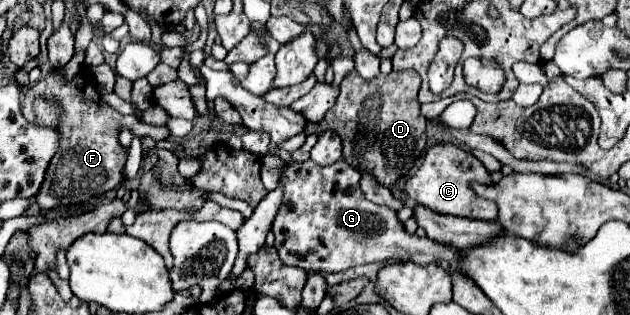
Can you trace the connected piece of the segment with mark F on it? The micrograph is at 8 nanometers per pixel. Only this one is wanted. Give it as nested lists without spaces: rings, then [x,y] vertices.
[[[83,68],[81,72],[83,74],[79,74],[73,82],[67,84],[61,82],[57,76],[49,74],[47,78],[39,80],[33,88],[25,92],[25,100],[22,102],[22,113],[31,122],[35,120],[35,110],[33,110],[35,98],[53,98],[55,104],[61,108],[59,126],[57,126],[57,130],[61,130],[59,148],[45,172],[45,180],[39,188],[39,194],[35,196],[41,210],[87,202],[95,196],[113,190],[117,184],[123,182],[123,168],[129,152],[119,144],[119,128],[121,124],[135,126],[137,118],[123,116],[113,108],[109,108],[95,90],[97,82],[93,80],[91,74],[87,74],[89,70]]]

